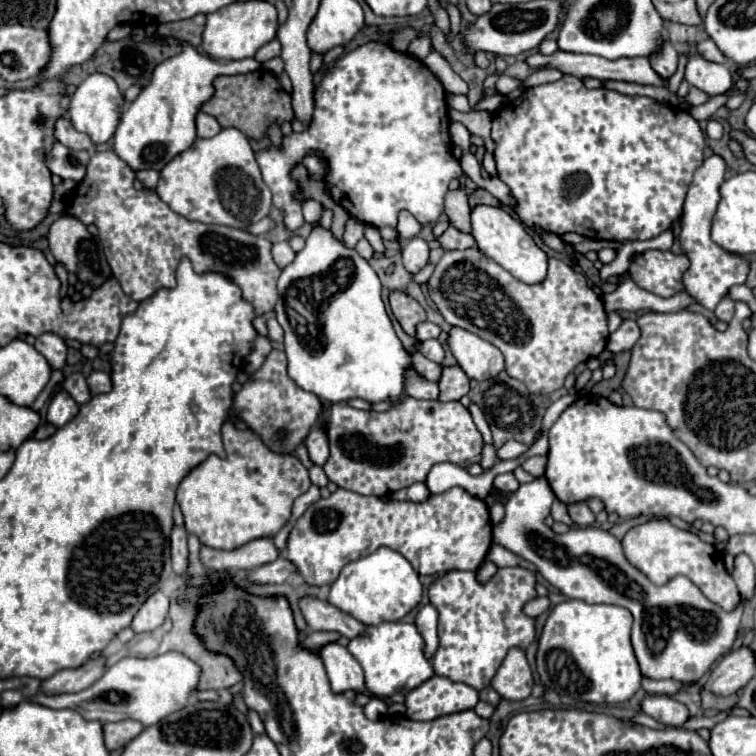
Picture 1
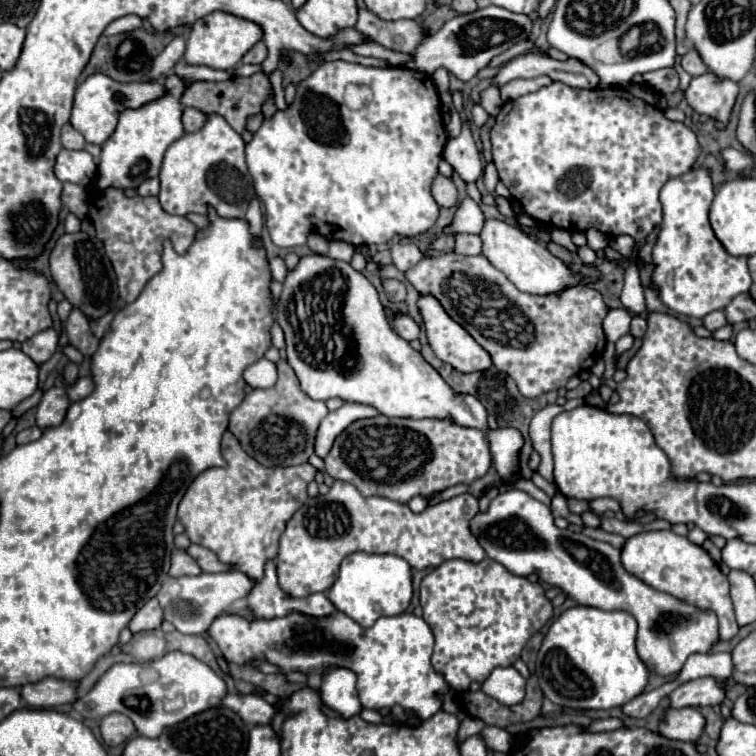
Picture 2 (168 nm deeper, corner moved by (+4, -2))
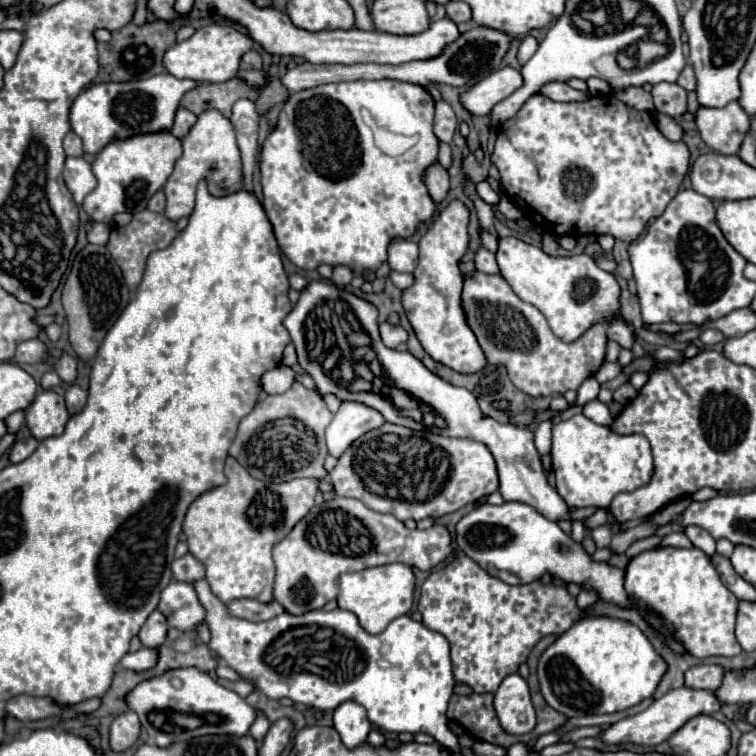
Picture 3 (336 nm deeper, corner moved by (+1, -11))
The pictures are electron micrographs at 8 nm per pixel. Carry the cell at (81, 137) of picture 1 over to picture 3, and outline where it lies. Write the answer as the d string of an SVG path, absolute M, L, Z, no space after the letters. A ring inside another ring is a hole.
M69 131L69 133L65 135L63 149L65 149L65 153L67 153L69 157L83 157L83 145L81 145L81 139L79 139L73 131Z

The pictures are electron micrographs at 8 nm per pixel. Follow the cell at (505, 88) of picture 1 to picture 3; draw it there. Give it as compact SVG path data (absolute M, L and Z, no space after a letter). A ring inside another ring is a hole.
M547 83L541 93L553 101L587 101L591 95L585 91L577 91L567 83Z

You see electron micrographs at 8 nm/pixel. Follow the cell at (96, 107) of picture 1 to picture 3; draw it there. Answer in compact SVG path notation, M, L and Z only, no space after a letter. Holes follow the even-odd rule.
M169 73L153 75L151 79L131 83L99 83L87 87L71 105L71 129L81 137L85 153L99 153L113 139L127 139L133 135L169 131L181 97L195 89L191 79L175 79Z

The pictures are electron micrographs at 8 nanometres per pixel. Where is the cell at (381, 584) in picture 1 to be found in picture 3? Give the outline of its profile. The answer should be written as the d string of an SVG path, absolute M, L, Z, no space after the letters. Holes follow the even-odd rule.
M389 563L381 567L371 567L359 573L345 573L341 575L341 591L337 603L341 609L355 613L361 625L369 633L383 631L393 619L405 615L413 605L415 593L415 575L409 565L403 563Z

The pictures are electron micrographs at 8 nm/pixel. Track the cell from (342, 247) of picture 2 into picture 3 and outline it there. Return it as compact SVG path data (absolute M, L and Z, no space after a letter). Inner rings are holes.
M335 267L335 269L333 269L333 277L331 277L331 281L333 281L335 285L345 287L345 285L351 283L351 279L353 279L353 273L351 273L349 267Z

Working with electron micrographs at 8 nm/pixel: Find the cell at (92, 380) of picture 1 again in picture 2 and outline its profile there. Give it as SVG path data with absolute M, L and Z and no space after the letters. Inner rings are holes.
M90 376L78 378L76 384L74 384L72 388L68 388L68 398L70 398L70 402L78 402L80 398L86 398L88 394L92 394L92 378L90 378Z

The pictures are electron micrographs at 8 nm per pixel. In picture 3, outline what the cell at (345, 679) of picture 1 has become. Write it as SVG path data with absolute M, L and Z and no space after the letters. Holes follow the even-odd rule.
M345 701L333 711L333 725L347 749L365 745L367 735L371 731L367 713L353 701Z

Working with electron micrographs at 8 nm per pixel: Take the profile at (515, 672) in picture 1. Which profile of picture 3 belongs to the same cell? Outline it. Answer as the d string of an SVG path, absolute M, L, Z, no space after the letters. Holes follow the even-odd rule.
M515 673L507 675L495 693L495 711L501 727L511 735L525 735L535 727L535 709L531 705L527 681Z

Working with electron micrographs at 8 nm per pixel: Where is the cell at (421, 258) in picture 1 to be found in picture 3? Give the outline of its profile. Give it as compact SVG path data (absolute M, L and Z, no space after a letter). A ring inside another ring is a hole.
M395 239L389 243L387 249L387 263L393 271L399 273L413 273L413 269L417 267L417 255L419 255L419 247L415 241L411 239Z

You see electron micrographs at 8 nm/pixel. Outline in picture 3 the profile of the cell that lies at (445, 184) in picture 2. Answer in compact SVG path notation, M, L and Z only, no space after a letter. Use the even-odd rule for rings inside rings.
M439 161L433 163L431 167L427 167L423 179L425 179L425 185L427 185L433 201L445 199L445 195L449 191L449 175L447 175L447 169Z

